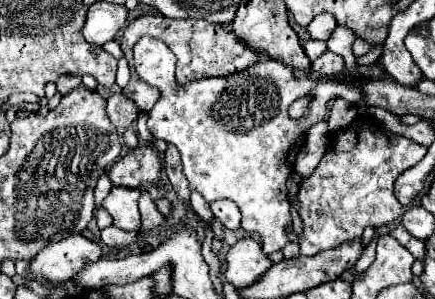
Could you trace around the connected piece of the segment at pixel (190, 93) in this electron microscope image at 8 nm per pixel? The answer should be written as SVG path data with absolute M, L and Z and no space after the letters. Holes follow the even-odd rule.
M143 37L135 45L135 71L137 75L161 89L161 99L155 107L147 113L147 127L155 139L163 139L173 143L183 159L183 173L187 175L189 189L199 191L205 199L229 199L241 211L241 229L253 237L257 237L263 245L265 253L281 251L289 243L289 229L291 229L291 205L287 199L287 179L293 173L295 157L305 143L307 131L315 123L323 121L326 115L325 104L335 97L345 97L347 101L355 103L357 107L365 107L360 91L349 91L345 85L339 83L321 83L313 81L307 75L295 75L293 67L287 67L283 61L267 59L259 61L247 71L217 77L217 79L203 79L189 85L175 85L176 57L173 51L153 37ZM309 95L311 103L307 113L301 121L291 119L287 115L287 107Z

